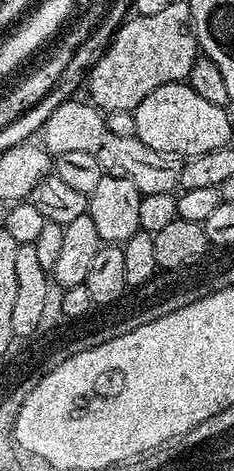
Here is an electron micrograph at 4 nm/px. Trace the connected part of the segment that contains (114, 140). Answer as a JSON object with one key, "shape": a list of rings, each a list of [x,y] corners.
{"shape":[[[73,98],[62,102],[62,106],[58,106],[58,110],[50,114],[50,118],[46,118],[44,127],[38,133],[45,150],[53,157],[66,154],[70,150],[91,154],[105,174],[132,180],[141,196],[172,192],[177,187],[180,164],[173,157],[158,150],[150,150],[150,146],[146,146],[146,142],[139,140],[136,135],[125,138],[113,134],[107,115],[87,99],[80,99]]]}

